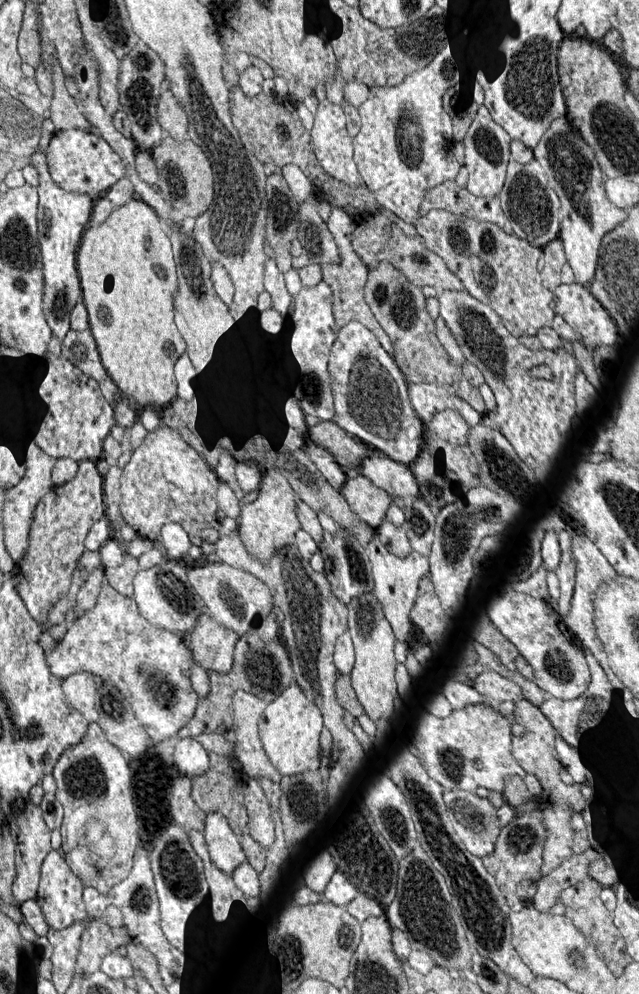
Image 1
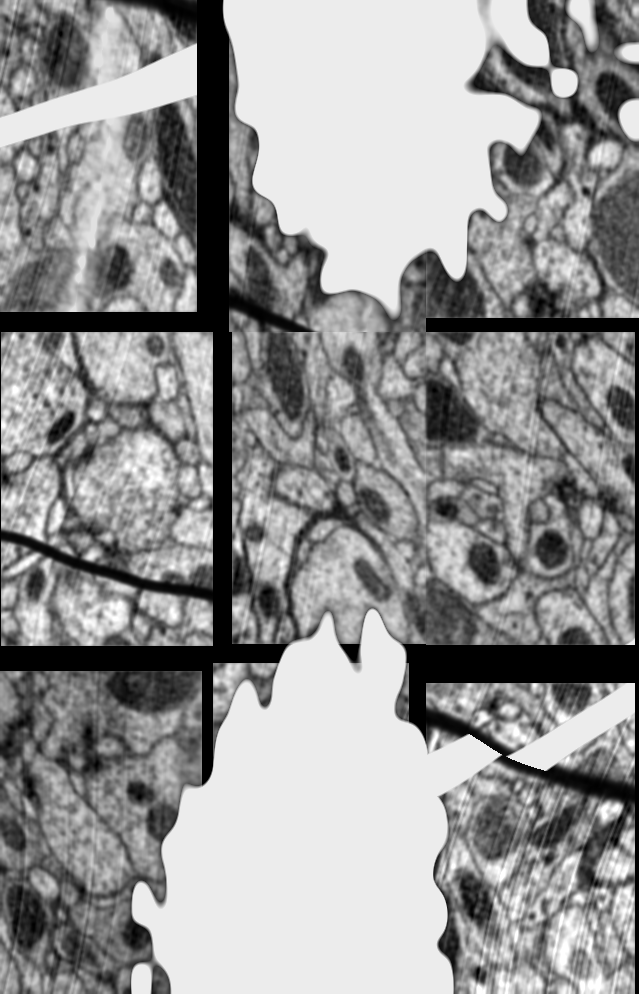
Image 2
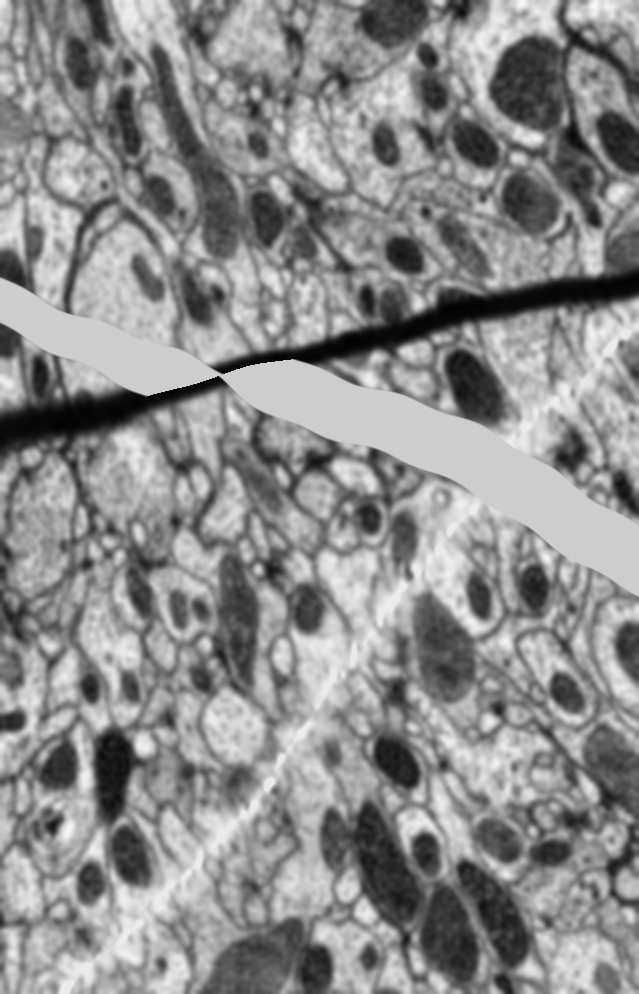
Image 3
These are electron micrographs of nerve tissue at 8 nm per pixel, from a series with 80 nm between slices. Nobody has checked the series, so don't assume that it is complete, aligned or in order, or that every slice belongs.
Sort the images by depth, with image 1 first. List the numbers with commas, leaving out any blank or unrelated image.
1, 3, 2

